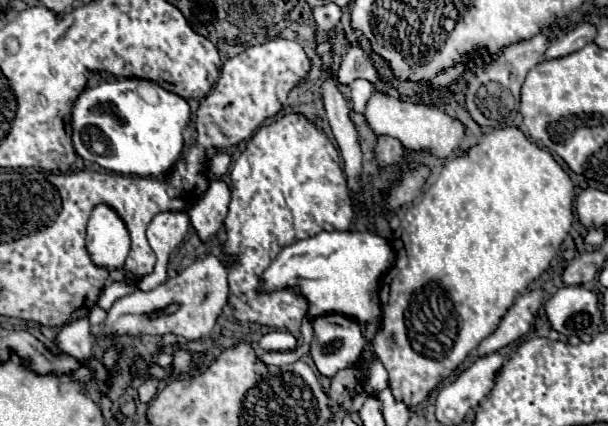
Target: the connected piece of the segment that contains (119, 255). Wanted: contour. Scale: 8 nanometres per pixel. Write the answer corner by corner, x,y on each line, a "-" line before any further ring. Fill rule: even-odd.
107,204
93,208
87,224
87,250
97,266
109,270
125,264
129,254
129,232
125,222

